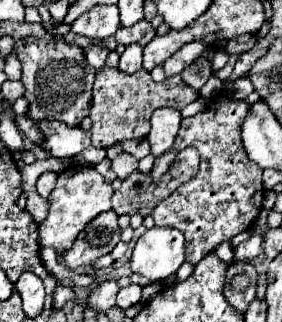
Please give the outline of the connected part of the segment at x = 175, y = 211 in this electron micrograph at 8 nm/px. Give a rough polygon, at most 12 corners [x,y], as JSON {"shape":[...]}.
{"shape":[[214,94],[182,118],[176,154],[198,176],[152,212],[186,236],[186,262],[248,230],[262,210],[262,168],[240,126],[248,102]]}

